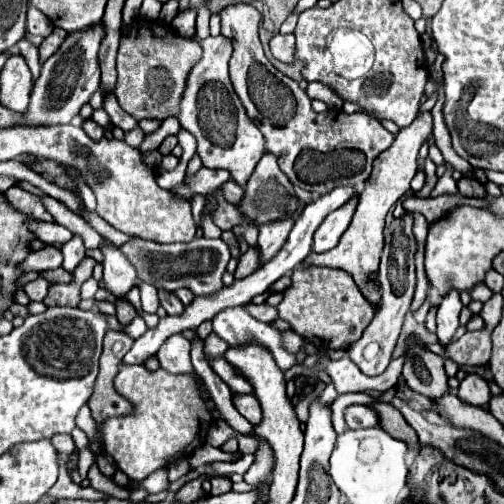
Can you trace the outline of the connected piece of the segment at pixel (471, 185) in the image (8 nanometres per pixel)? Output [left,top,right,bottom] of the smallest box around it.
[457,176,487,198]

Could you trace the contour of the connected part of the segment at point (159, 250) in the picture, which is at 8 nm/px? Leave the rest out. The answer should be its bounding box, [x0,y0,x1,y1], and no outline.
[121,236,231,296]

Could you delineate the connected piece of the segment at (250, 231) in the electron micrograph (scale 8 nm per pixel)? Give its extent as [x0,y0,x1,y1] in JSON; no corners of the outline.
[232,223,258,247]

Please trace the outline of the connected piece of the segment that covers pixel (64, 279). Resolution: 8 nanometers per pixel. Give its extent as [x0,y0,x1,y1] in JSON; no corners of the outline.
[41,267,72,283]

